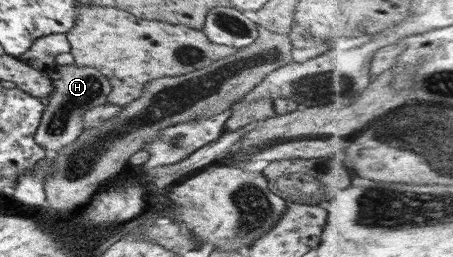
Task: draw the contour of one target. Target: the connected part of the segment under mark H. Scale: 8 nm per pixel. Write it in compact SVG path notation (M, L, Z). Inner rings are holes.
M55 65L49 71L48 77L53 89L47 99L33 139L47 153L54 154L60 147L66 146L81 133L83 129L81 116L84 112L107 102L107 94L111 86L108 79L92 67Z

